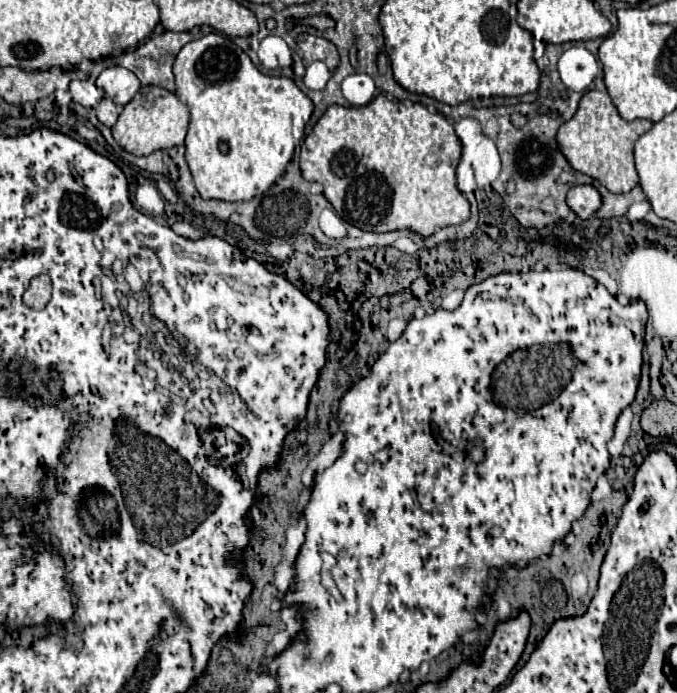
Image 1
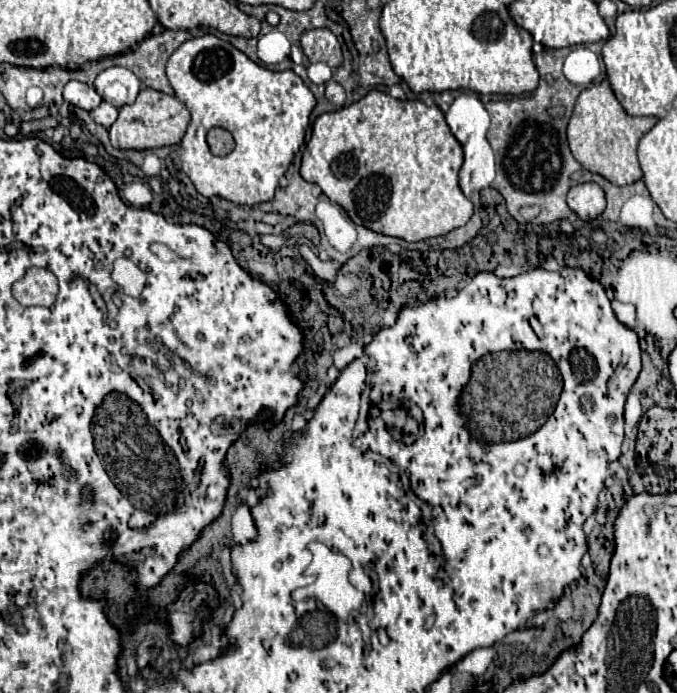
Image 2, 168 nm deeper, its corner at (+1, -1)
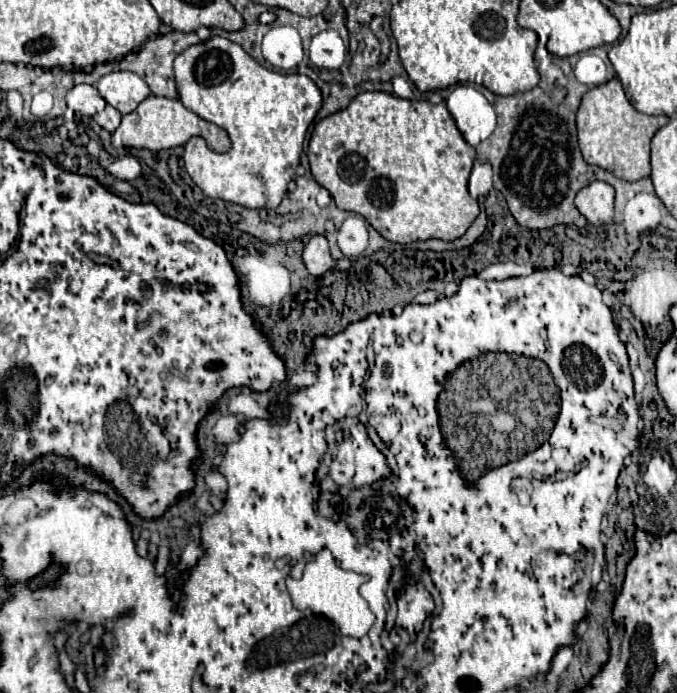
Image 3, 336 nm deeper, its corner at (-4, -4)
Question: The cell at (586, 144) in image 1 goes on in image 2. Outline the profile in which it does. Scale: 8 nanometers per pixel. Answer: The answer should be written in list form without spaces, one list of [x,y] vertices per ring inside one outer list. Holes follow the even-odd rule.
[[[604,79],[602,83],[594,83],[586,87],[572,111],[568,123],[568,145],[574,159],[588,171],[602,175],[612,185],[624,187],[642,179],[642,169],[638,165],[636,147],[644,133],[648,133],[656,125],[656,117],[632,117],[622,105],[616,101],[610,83]]]

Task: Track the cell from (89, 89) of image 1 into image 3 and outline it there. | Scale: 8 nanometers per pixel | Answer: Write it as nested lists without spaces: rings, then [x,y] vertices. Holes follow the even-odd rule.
[[[77,84],[67,92],[67,106],[85,116],[95,116],[105,108],[105,100],[99,96],[97,88],[91,84]]]

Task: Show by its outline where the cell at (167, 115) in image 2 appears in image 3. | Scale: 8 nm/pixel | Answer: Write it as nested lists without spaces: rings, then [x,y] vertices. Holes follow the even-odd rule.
[[[149,96],[145,102],[141,102],[137,106],[137,110],[123,116],[121,126],[111,136],[111,142],[115,148],[167,150],[167,148],[183,146],[193,136],[201,136],[207,142],[207,146],[215,152],[227,152],[227,148],[231,146],[227,132],[223,132],[219,126],[199,118],[197,114],[187,110],[179,100]]]

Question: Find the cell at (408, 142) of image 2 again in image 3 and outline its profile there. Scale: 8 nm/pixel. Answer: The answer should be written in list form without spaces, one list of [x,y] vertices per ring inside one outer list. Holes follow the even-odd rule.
[[[361,92],[357,94],[347,108],[319,120],[313,128],[313,134],[311,134],[311,140],[309,140],[309,164],[311,164],[311,174],[313,178],[331,192],[335,204],[339,210],[349,210],[349,212],[357,212],[361,214],[383,238],[391,240],[391,242],[401,242],[401,244],[407,244],[407,242],[415,242],[415,240],[429,240],[429,238],[439,238],[439,240],[455,240],[455,238],[461,238],[469,226],[473,224],[473,220],[477,218],[479,214],[479,204],[477,200],[473,200],[469,196],[469,190],[467,190],[467,180],[469,180],[469,174],[471,174],[471,168],[473,168],[473,162],[475,162],[475,148],[469,146],[461,132],[457,130],[455,126],[455,120],[451,118],[449,110],[447,110],[447,104],[445,102],[439,102],[438,104],[431,104],[426,99],[422,100],[406,100],[403,98],[397,98],[393,94],[387,94],[387,92]]]

